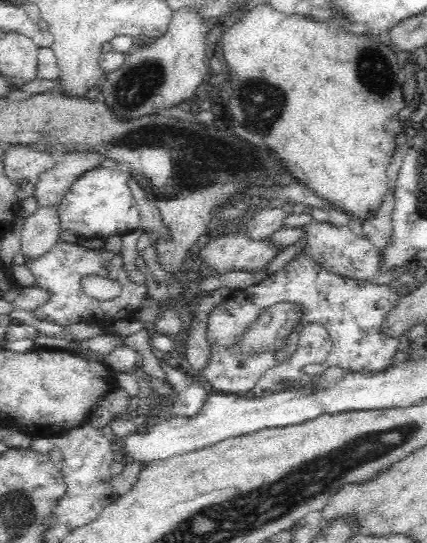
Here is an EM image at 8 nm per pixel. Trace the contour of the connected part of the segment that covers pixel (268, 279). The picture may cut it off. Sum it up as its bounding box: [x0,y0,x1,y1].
[199,251,408,395]

